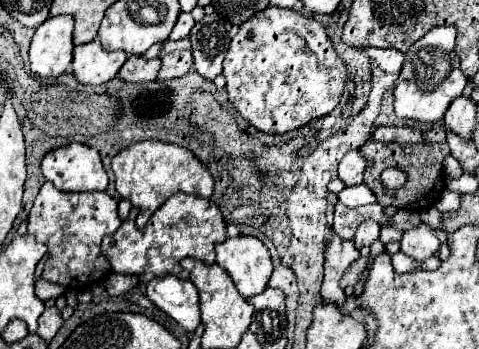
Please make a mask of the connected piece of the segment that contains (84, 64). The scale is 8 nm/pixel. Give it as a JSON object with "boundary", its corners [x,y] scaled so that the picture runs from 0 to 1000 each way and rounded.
{"boundary":[[[196,115],[154,138],[150,206],[167,241],[217,241],[246,212],[263,166],[255,143],[221,149],[213,126]]]}

